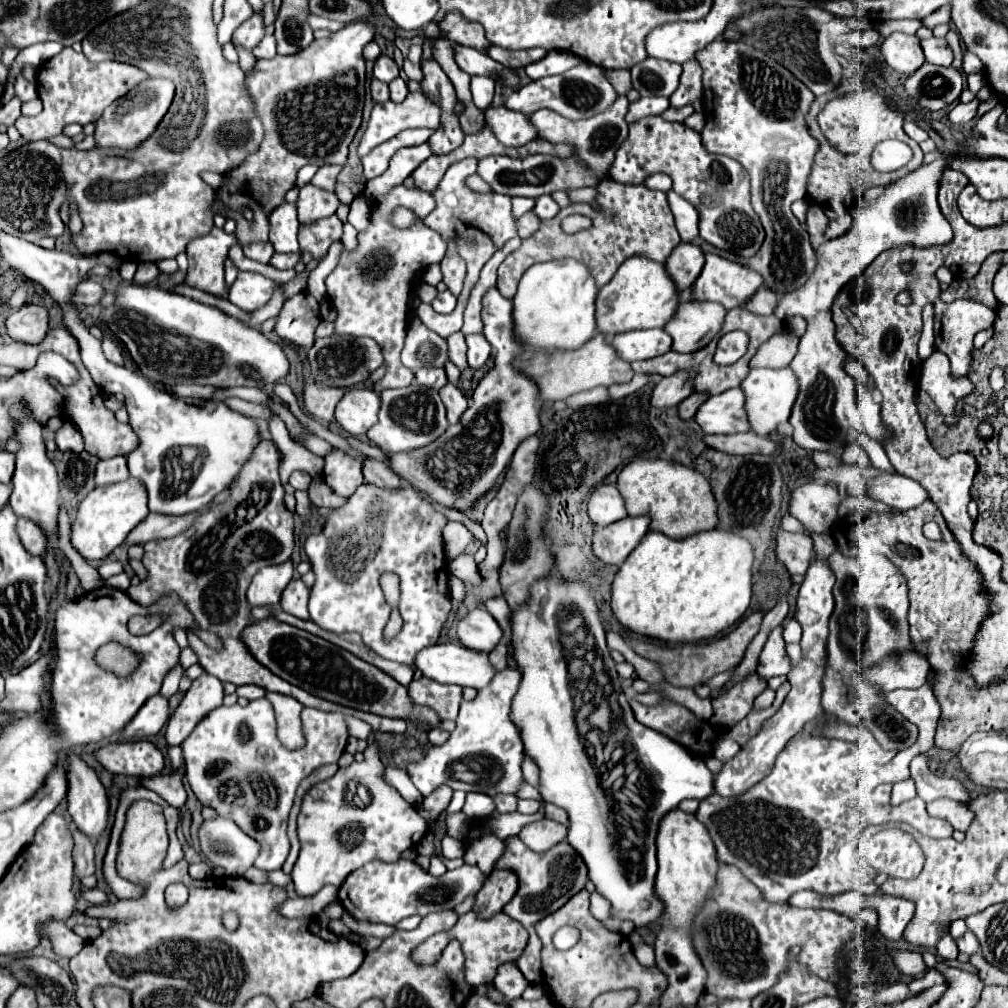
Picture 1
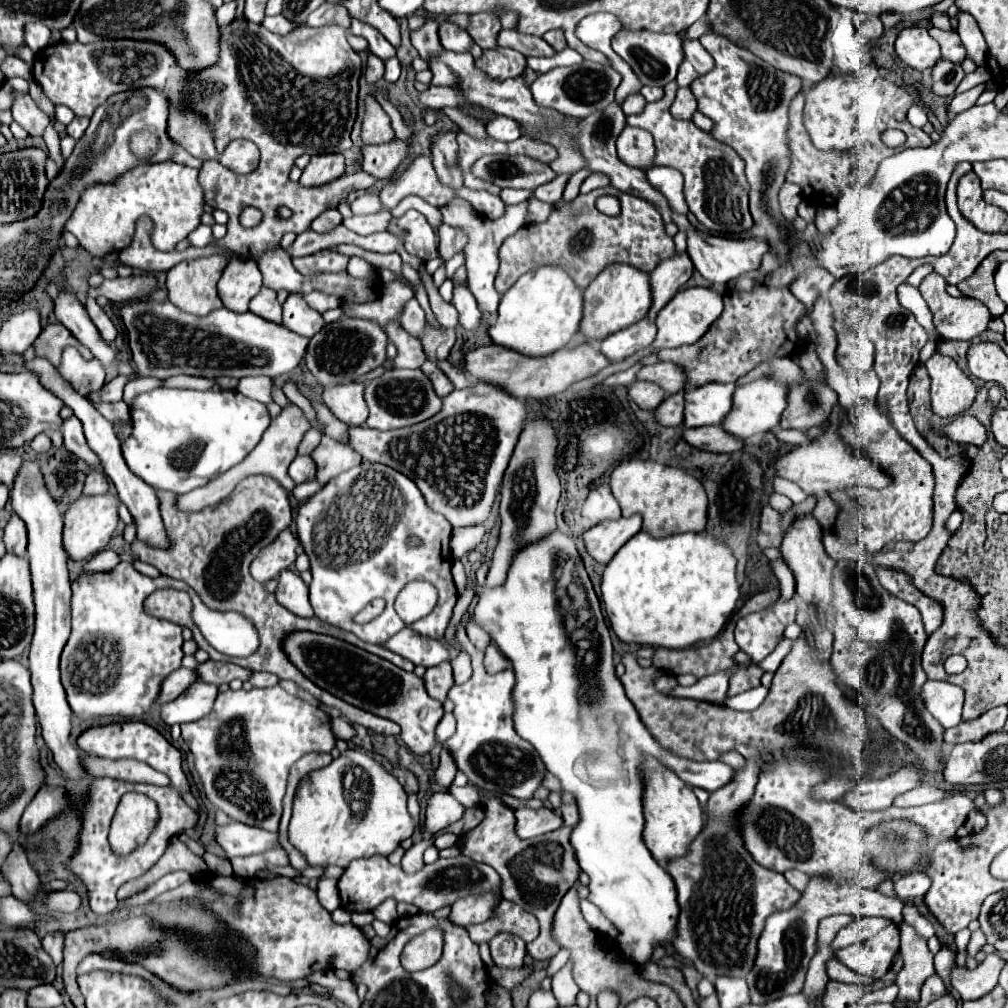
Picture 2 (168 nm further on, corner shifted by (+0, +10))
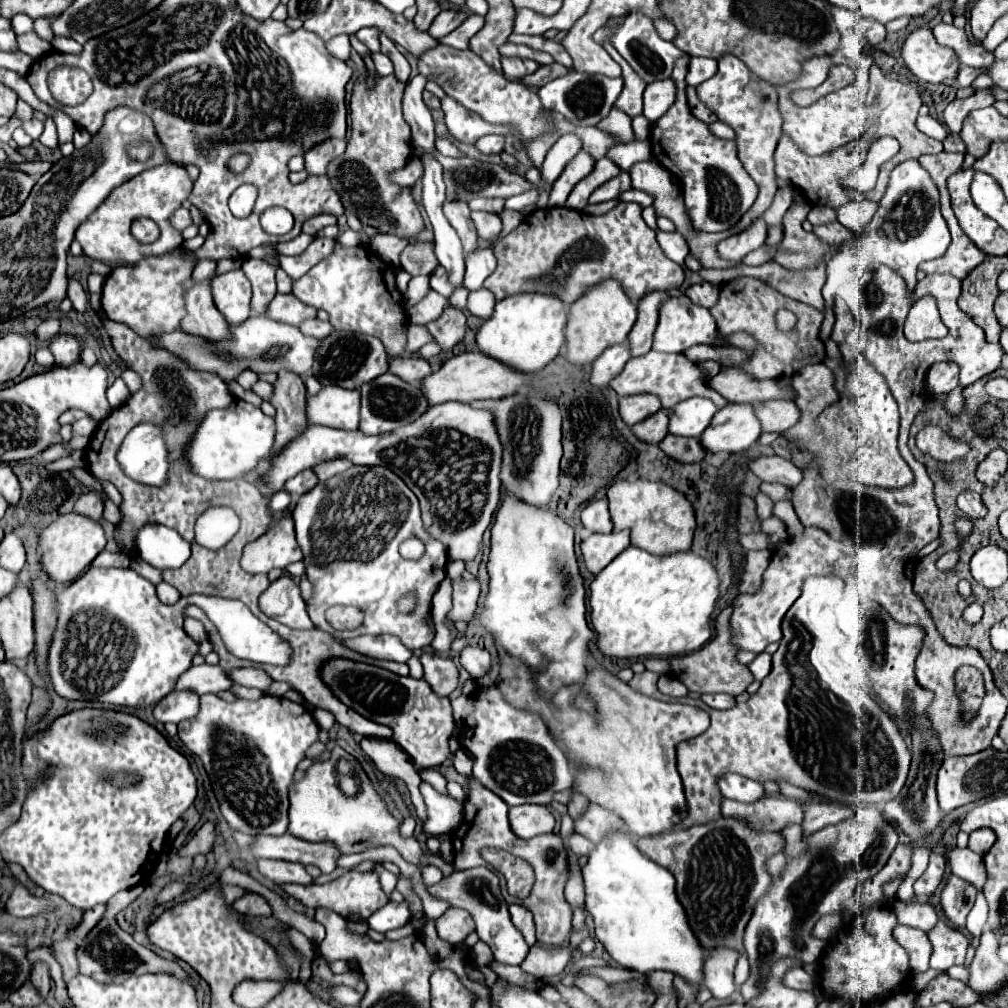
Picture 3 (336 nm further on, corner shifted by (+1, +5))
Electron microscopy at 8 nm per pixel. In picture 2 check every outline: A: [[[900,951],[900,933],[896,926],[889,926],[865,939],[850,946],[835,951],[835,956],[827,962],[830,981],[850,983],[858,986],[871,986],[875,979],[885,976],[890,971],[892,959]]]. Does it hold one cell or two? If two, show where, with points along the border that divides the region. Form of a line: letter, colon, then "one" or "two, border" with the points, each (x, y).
A: two, border (833, 957), (858, 973), (874, 979)

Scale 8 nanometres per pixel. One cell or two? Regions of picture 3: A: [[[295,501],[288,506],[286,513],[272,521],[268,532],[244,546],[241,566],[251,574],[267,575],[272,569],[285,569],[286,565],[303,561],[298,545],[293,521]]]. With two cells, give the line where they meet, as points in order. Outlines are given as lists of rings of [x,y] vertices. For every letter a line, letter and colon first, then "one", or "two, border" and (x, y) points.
A: one

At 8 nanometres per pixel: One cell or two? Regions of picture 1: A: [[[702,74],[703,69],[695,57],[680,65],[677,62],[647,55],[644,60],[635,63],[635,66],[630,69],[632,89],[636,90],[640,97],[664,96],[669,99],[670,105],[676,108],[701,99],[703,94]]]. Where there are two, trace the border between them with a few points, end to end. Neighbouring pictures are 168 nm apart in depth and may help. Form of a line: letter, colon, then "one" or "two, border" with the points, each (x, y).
A: two, border (682, 65), (678, 86), (668, 98)

